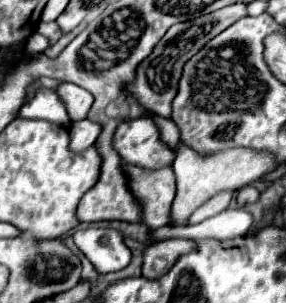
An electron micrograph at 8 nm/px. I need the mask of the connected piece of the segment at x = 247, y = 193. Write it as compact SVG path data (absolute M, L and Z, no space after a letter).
M246 185L246 187L242 187L242 189L238 191L236 201L238 201L240 207L244 207L244 205L248 205L248 203L254 203L254 201L258 201L258 191L256 191L252 185Z

